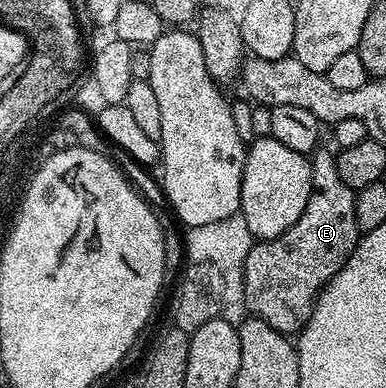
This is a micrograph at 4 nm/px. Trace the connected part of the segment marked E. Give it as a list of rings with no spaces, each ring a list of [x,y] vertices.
[[[316,149],[310,155],[311,195],[309,204],[305,204],[305,212],[297,220],[297,224],[293,224],[293,228],[289,228],[281,236],[256,241],[243,265],[241,298],[247,301],[247,306],[251,309],[248,311],[254,317],[265,320],[269,328],[277,328],[277,332],[288,336],[298,335],[303,329],[309,320],[311,309],[315,307],[315,299],[323,291],[323,287],[331,281],[331,277],[347,263],[361,237],[355,211],[357,191],[349,188],[345,180],[341,180],[341,172],[337,172],[335,163],[336,155],[323,149]]]

